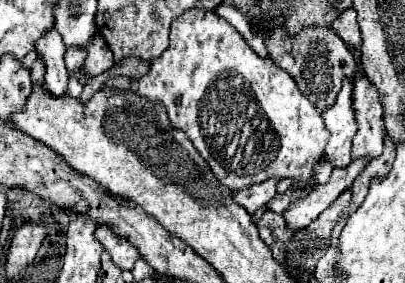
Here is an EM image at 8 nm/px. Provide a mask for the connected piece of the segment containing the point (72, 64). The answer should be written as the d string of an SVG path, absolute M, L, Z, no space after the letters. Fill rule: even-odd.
M68 49L64 55L64 63L68 67L68 71L76 71L82 67L82 61L86 59L86 51L78 51L78 49Z

